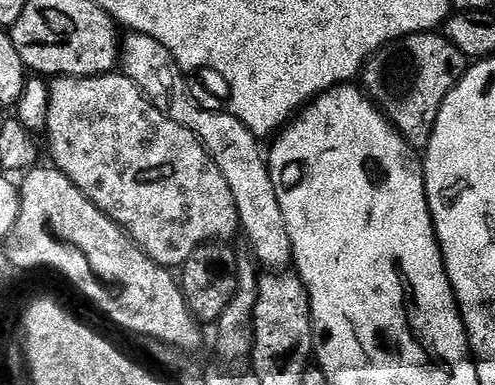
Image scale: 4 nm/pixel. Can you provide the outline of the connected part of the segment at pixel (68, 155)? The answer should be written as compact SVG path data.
M112 72L109 74L98 74L95 78L56 78L54 81L50 83L50 90L48 92L48 118L45 129L45 136L47 136L47 146L51 149L51 158L53 161L54 169L57 169L68 178L73 185L75 185L81 193L83 193L84 197L86 197L90 202L95 205L105 217L110 218L112 222L115 223L116 226L133 242L136 246L139 247L140 250L143 250L144 253L148 254L153 261L157 263L159 266L166 266L168 268L182 268L185 263L189 260L189 256L193 256L193 252L199 249L200 246L204 245L204 243L208 242L211 244L218 243L220 240L227 240L223 238L231 238L234 234L237 234L239 230L239 217L237 216L237 204L233 204L233 192L229 188L229 184L225 184L225 176L221 176L221 168L217 168L217 164L209 157L207 154L207 150L204 146L199 143L197 140L197 136L193 136L193 132L189 132L189 128L185 128L181 124L177 124L173 120L169 120L169 116L165 116L161 113L155 105L152 104L148 100L148 98L144 98L143 93L137 88L137 84L133 84L131 80L129 80L126 74L122 72Z

